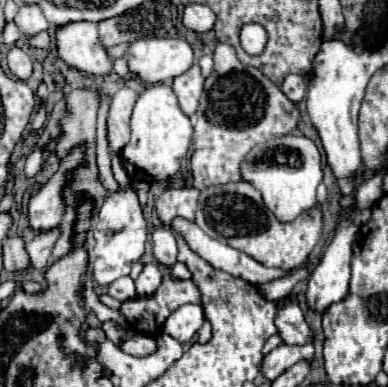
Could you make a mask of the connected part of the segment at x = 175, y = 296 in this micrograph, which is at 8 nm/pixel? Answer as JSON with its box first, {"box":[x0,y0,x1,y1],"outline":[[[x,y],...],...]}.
{"box":[120,272,200,338],"outline":[[[166,272],[154,294],[122,302],[120,312],[130,324],[128,328],[144,336],[158,338],[166,318],[182,304],[200,304],[200,292],[192,280],[176,280]]]}

